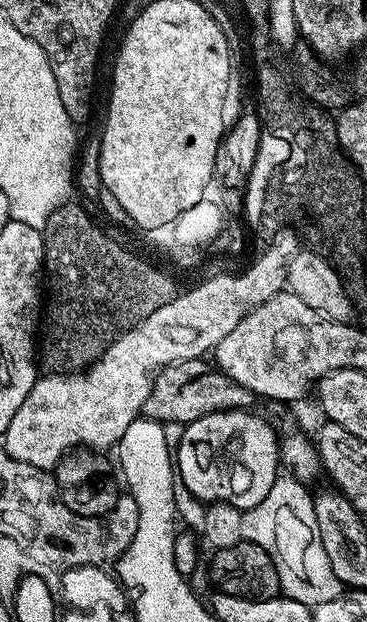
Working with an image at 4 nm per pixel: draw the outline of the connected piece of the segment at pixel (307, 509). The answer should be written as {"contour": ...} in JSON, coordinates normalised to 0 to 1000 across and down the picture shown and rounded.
{"contour":[[[790,762],[763,764],[744,775],[744,781],[733,788],[733,794],[722,794],[722,801],[711,801],[711,807],[700,807],[700,814],[670,818],[662,823],[662,838],[657,839],[657,852],[662,854],[662,867],[670,873],[711,878],[711,884],[722,884],[722,891],[733,891],[733,897],[744,897],[744,904],[755,910],[755,923],[760,924],[760,942],[774,960],[804,963],[815,969],[839,974],[856,974],[886,968],[902,968],[921,958],[937,957],[940,944],[932,936],[907,923],[907,910],[896,910],[896,891],[886,891],[886,878],[875,878],[875,859],[864,852],[864,833],[858,831],[858,807],[850,793],[837,793],[839,786],[828,783],[812,772],[804,772]]]}

